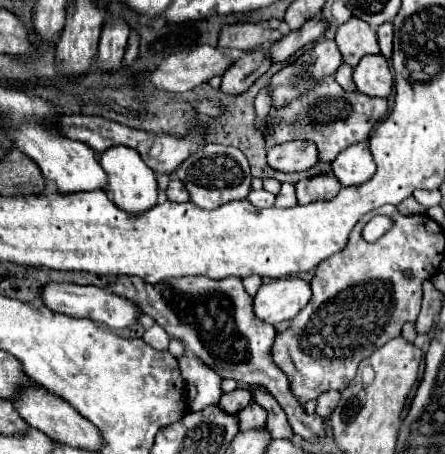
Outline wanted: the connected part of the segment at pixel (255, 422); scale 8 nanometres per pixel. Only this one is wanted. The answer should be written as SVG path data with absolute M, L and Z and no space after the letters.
M254 401L242 409L238 415L238 429L240 431L250 431L250 429L262 429L266 425L266 411L260 409Z

